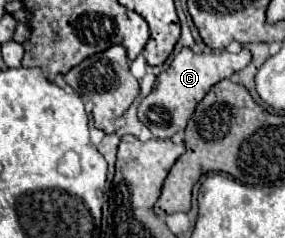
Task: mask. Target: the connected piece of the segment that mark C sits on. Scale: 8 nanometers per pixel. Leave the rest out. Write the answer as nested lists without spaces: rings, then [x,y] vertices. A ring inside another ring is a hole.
[[[183,47],[181,53],[173,57],[169,69],[157,75],[153,91],[141,101],[137,109],[139,121],[153,133],[153,137],[171,139],[175,133],[185,129],[197,103],[207,95],[207,91],[221,79],[227,79],[231,77],[231,73],[247,67],[249,61],[251,61],[251,53],[245,47],[239,53],[221,51],[221,53],[201,53],[201,55],[195,55],[191,49]]]

